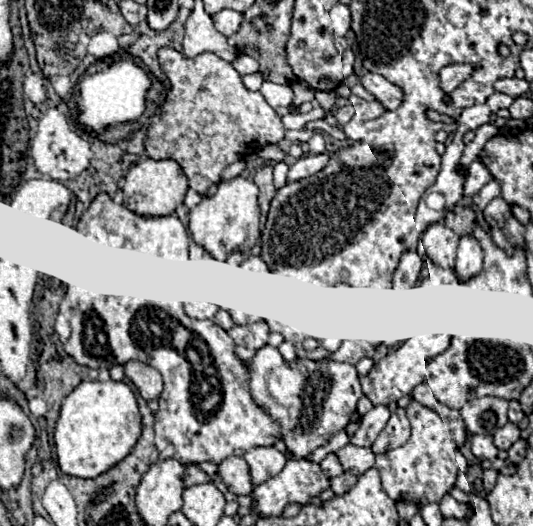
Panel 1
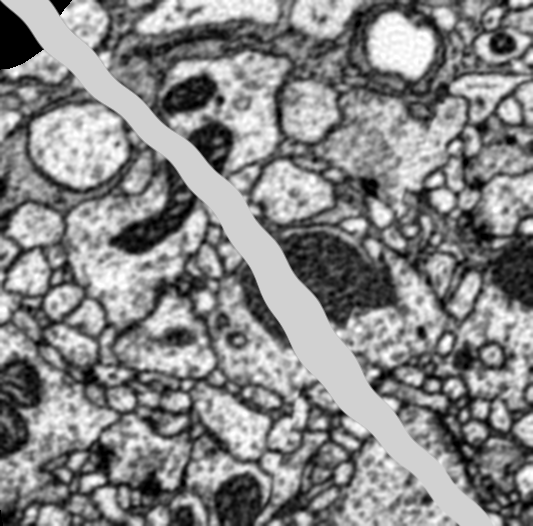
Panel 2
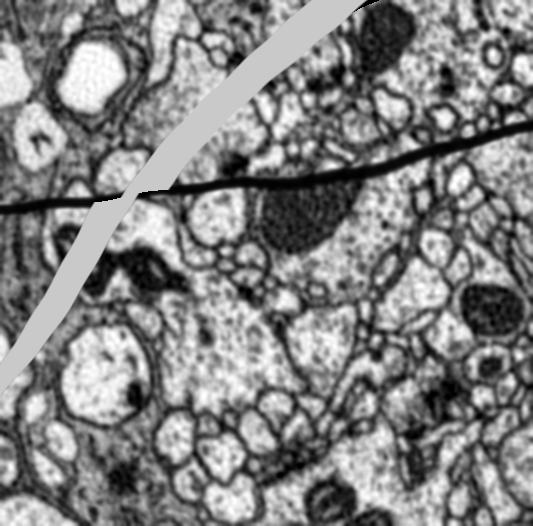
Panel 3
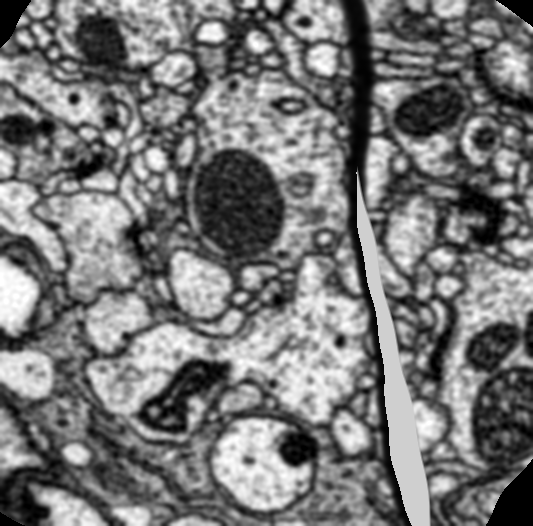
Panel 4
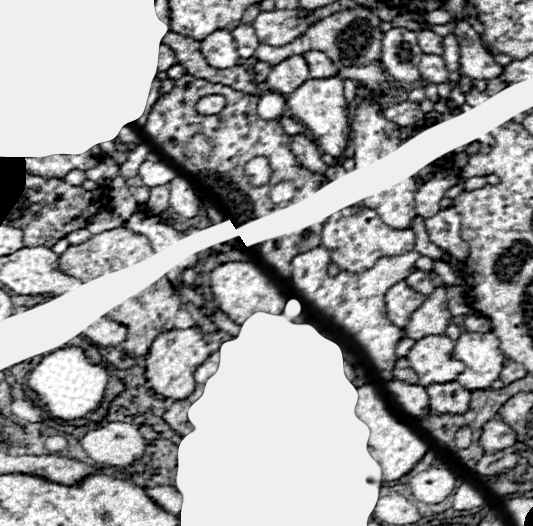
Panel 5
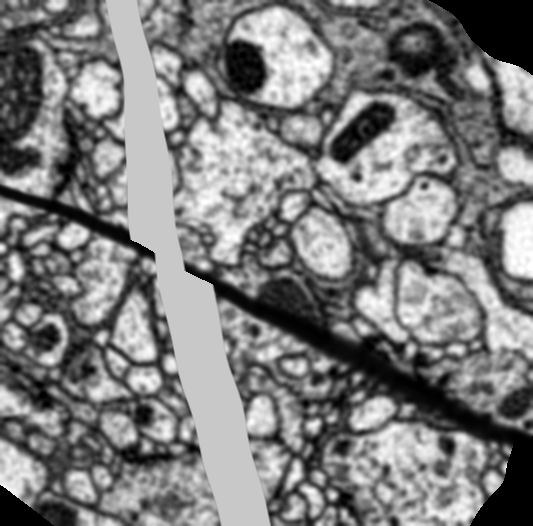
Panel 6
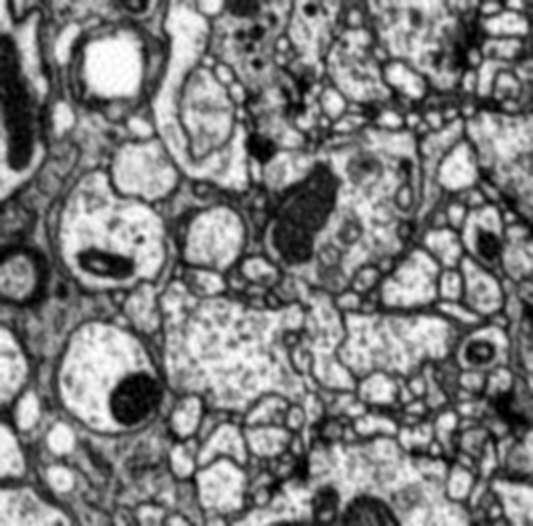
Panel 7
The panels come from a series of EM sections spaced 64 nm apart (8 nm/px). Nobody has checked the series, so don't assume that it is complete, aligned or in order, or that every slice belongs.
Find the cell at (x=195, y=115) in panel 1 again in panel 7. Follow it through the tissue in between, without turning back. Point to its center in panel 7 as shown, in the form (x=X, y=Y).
(x=208, y=114)

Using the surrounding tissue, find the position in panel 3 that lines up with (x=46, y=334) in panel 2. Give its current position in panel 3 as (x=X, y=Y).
(x=282, y=456)

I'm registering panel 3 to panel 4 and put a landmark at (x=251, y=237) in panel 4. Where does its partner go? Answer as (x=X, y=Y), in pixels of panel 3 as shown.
(x=287, y=233)

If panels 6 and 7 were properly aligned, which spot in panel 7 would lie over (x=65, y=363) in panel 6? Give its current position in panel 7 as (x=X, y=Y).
(x=489, y=325)

